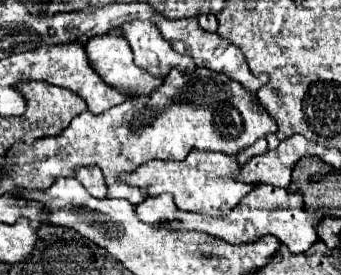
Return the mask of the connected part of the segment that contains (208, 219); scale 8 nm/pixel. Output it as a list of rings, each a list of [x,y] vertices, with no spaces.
[[[268,184],[252,188],[252,192],[248,192],[240,200],[240,204],[230,210],[230,214],[226,218],[178,212],[174,202],[172,202],[172,196],[168,196],[168,194],[150,196],[136,210],[138,210],[138,218],[142,222],[152,224],[152,226],[158,226],[160,220],[168,220],[168,228],[172,228],[172,230],[206,232],[206,234],[222,238],[222,240],[226,240],[230,244],[254,242],[256,238],[262,238],[264,234],[272,234],[282,244],[286,244],[288,250],[292,250],[294,254],[308,250],[318,240],[316,228],[324,220],[322,210],[306,210],[300,192],[292,192],[290,188],[276,188],[276,186],[268,186]]]

